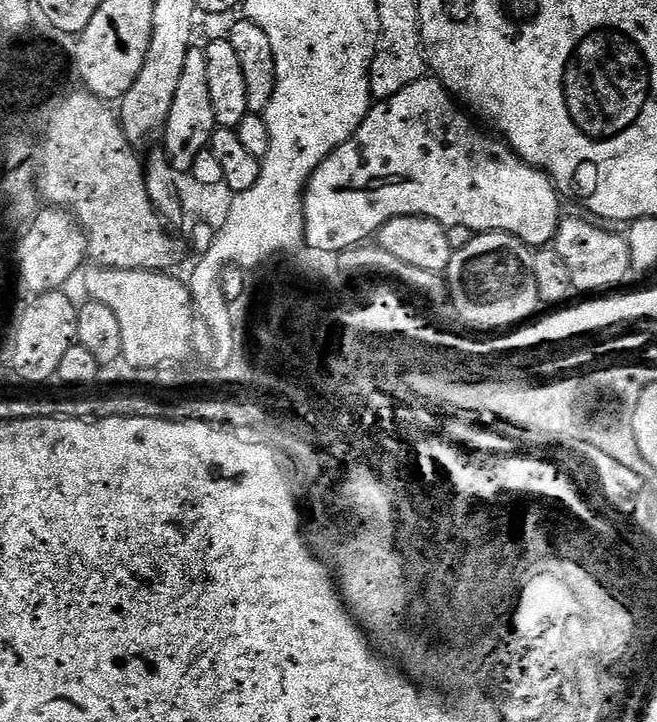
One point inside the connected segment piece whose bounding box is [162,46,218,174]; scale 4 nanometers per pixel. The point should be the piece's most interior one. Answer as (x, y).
(191, 122)

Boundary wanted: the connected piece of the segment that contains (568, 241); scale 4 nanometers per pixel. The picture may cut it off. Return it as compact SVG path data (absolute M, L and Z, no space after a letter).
M561 219L554 247L558 258L562 258L562 262L566 262L570 270L572 287L577 293L604 294L609 290L619 289L616 287L627 278L628 272L633 271L632 256L628 253L628 241L623 235L615 236L614 233L599 228L604 227L599 223L588 220Z

